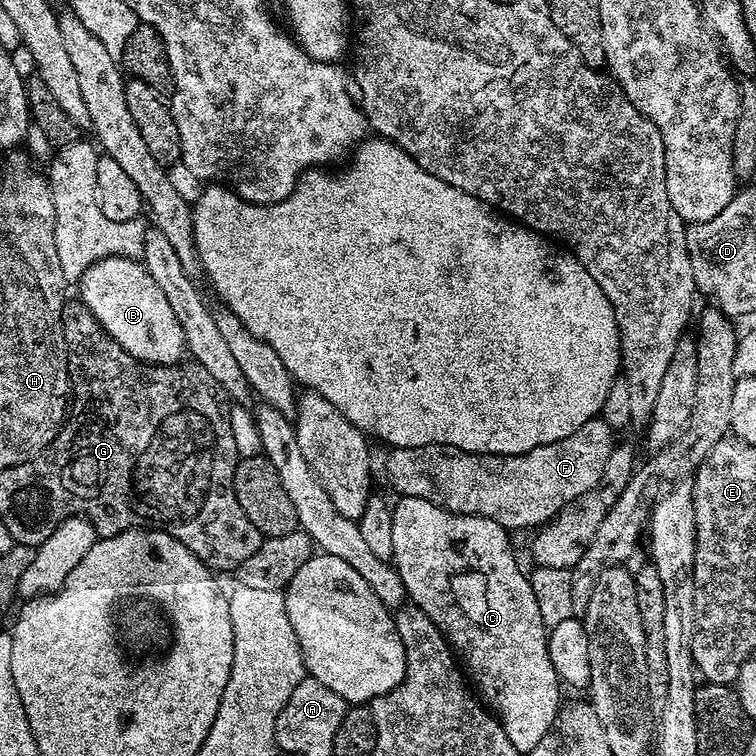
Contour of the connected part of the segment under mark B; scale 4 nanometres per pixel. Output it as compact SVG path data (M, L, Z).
M108 256L105 260L94 262L90 270L78 282L79 300L88 307L90 314L106 330L108 337L126 354L130 354L134 359L140 360L144 364L170 364L179 365L185 359L188 343L182 334L182 326L178 326L178 314L174 314L170 302L166 302L166 294L158 287L158 282L148 271L144 269L143 263L139 259L131 256Z

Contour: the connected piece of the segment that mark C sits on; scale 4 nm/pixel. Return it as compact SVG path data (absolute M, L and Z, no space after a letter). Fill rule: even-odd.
M400 496L397 501L392 504L394 550L392 551L391 563L402 578L407 599L416 607L421 608L430 618L430 622L434 622L442 635L448 639L448 643L451 644L453 653L458 657L467 679L478 689L479 699L491 709L496 719L500 721L502 730L506 730L506 738L510 738L510 742L514 742L514 746L521 754L534 750L534 746L538 746L538 742L542 742L542 738L550 735L557 723L562 707L562 699L560 700L562 685L560 677L556 675L554 670L554 662L550 662L550 654L548 653L549 629L545 628L542 622L542 614L538 610L538 601L534 598L531 579L526 575L526 572L520 569L520 564L516 561L515 554L512 553L512 544L508 541L509 529L485 516L467 516L466 514L451 512L442 506L434 506L434 502L426 502L426 498Z

